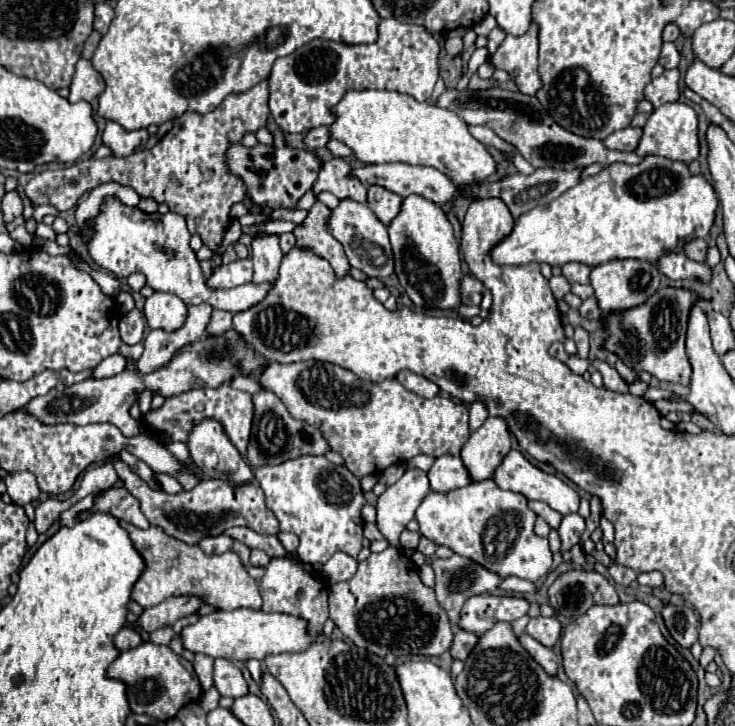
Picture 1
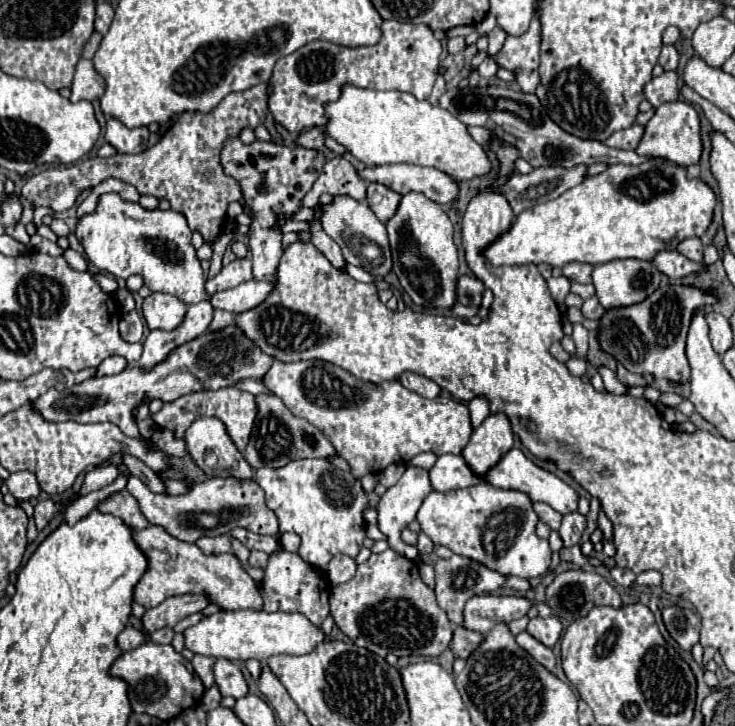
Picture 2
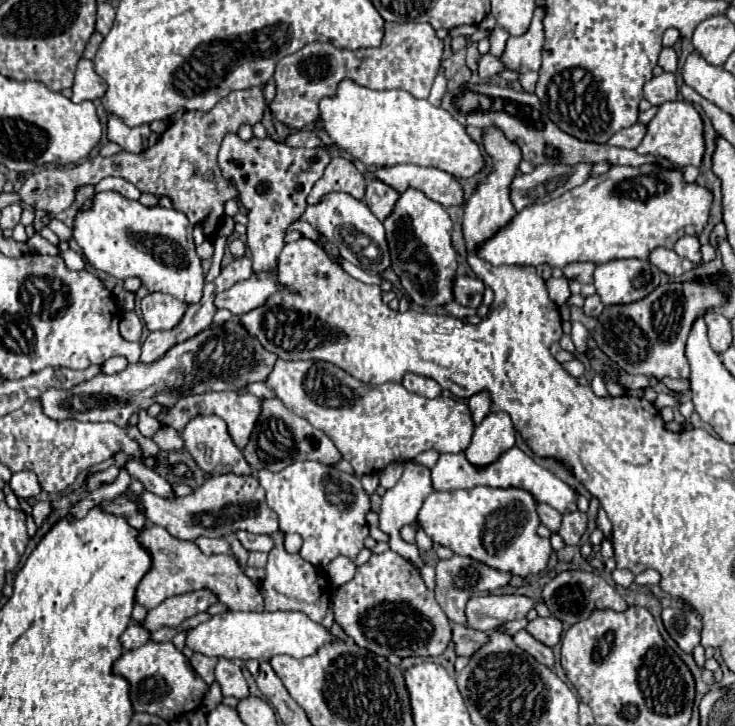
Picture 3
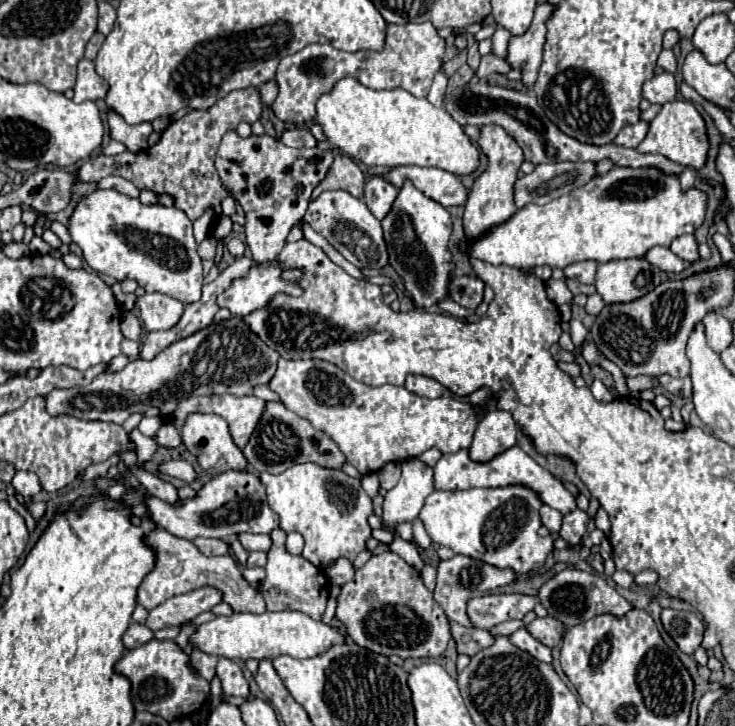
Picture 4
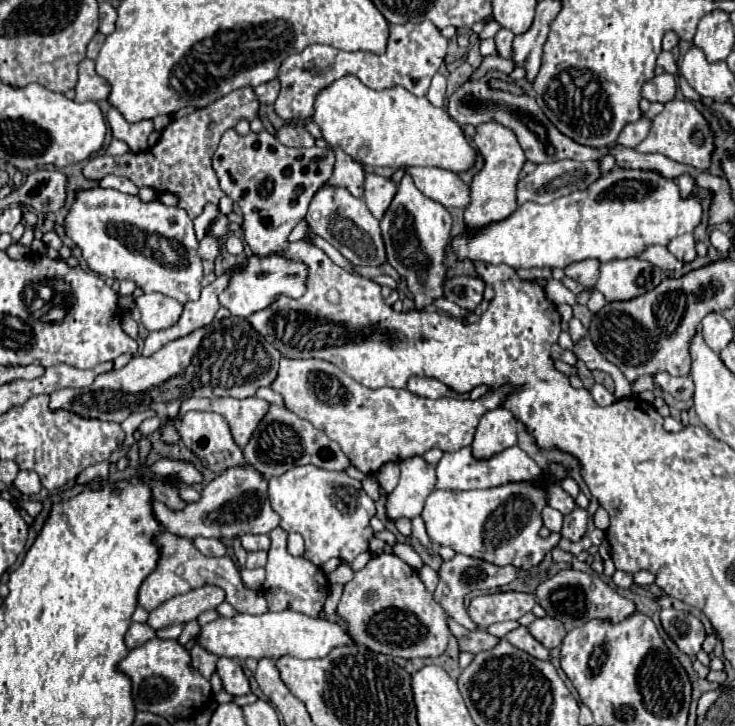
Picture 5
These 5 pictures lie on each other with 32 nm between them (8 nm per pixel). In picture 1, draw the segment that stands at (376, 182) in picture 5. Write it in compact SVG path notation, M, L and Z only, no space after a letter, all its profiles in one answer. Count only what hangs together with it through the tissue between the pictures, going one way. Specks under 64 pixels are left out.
M368 186L368 206L378 216L382 224L390 224L390 220L400 212L402 196L396 196L394 192L388 192L380 186Z

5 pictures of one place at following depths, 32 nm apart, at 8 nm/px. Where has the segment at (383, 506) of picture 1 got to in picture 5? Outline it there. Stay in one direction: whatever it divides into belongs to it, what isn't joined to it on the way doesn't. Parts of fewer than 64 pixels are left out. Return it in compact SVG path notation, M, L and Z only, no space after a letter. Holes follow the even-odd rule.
M412 456L400 462L400 484L388 496L388 518L414 518L422 512L424 500L434 490L436 470L422 456ZM396 544L394 546L394 554L400 556L400 560L404 560L410 568L414 568L414 570L422 568L422 560L420 560L420 556L416 554L416 550L412 546L408 546L408 544Z

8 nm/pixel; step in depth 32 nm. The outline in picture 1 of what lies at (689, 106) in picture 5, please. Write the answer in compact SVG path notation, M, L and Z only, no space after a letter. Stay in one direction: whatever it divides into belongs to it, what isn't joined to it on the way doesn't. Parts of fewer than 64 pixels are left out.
M684 102L662 104L660 108L656 108L644 126L644 134L640 138L636 154L642 158L648 154L656 154L670 160L680 160L684 164L696 160L700 154L700 142L698 142L698 116L694 108Z

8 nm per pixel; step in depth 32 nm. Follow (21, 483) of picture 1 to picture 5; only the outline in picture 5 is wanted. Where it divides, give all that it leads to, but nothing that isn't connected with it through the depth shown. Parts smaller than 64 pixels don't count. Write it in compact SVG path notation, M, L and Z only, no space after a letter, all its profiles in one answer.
M20 470L20 474L16 476L16 482L14 486L24 494L24 496L30 496L30 494L38 494L40 492L40 478L36 476L36 472L32 470Z

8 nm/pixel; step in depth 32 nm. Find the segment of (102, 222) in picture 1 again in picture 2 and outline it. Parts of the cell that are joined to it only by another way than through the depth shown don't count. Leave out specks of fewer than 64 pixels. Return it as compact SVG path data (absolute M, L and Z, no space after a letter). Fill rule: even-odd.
M110 192L98 198L94 212L78 218L74 234L84 246L86 258L102 272L122 280L138 274L150 292L172 294L184 304L198 304L206 298L206 278L192 246L192 230L180 212L146 210L138 202L126 202ZM252 278L244 284L238 284L236 288L216 292L212 296L212 306L228 310L232 314L240 314L240 312L260 306L274 286L276 286L274 280L254 280Z

